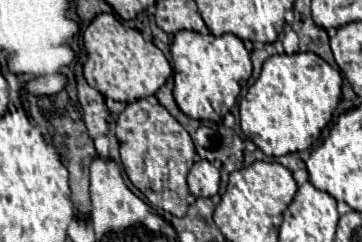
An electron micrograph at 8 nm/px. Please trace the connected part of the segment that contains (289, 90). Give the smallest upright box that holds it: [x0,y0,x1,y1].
[240,53,342,157]

